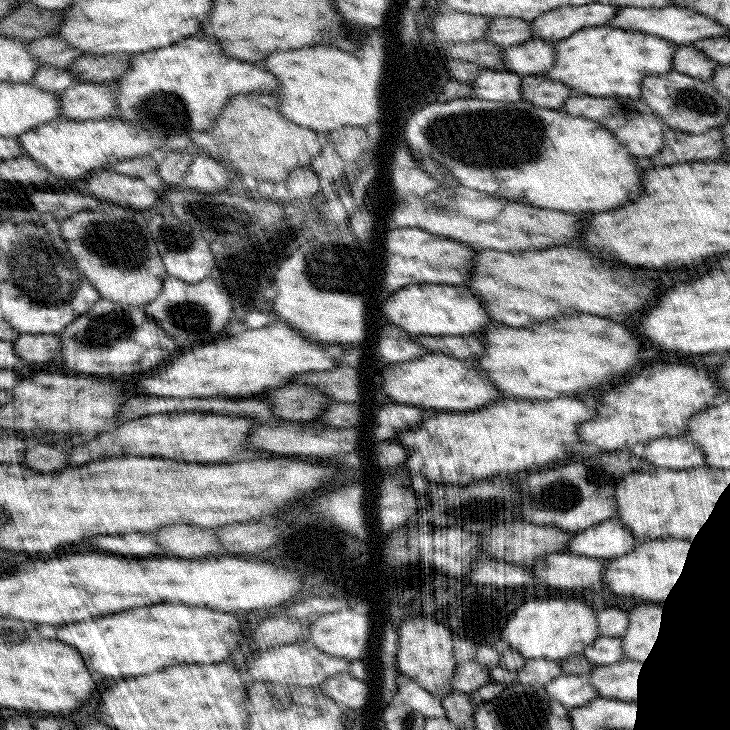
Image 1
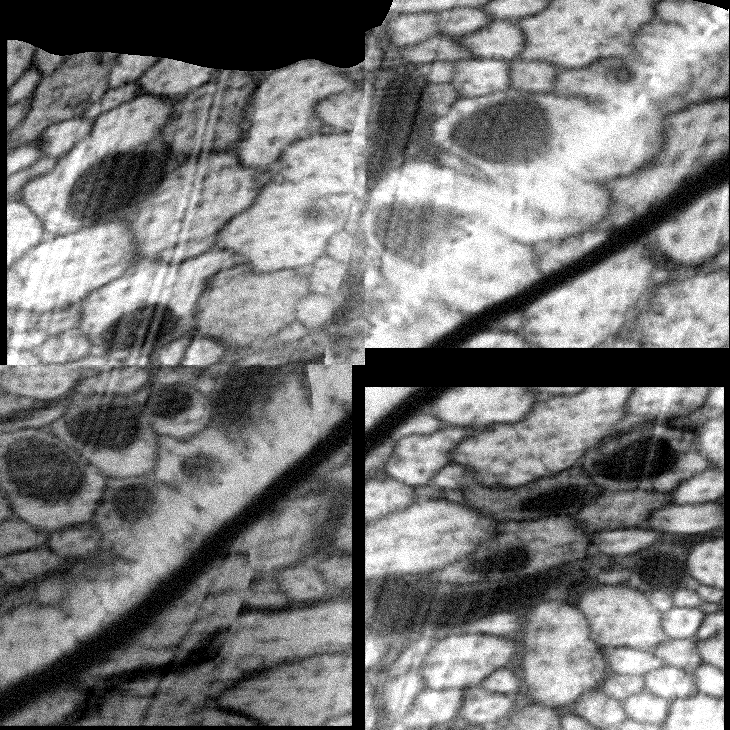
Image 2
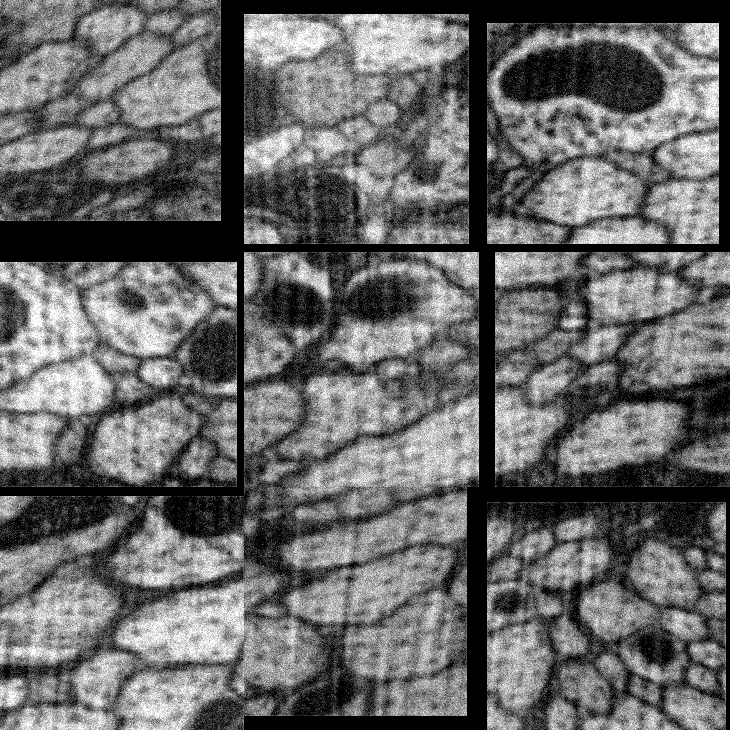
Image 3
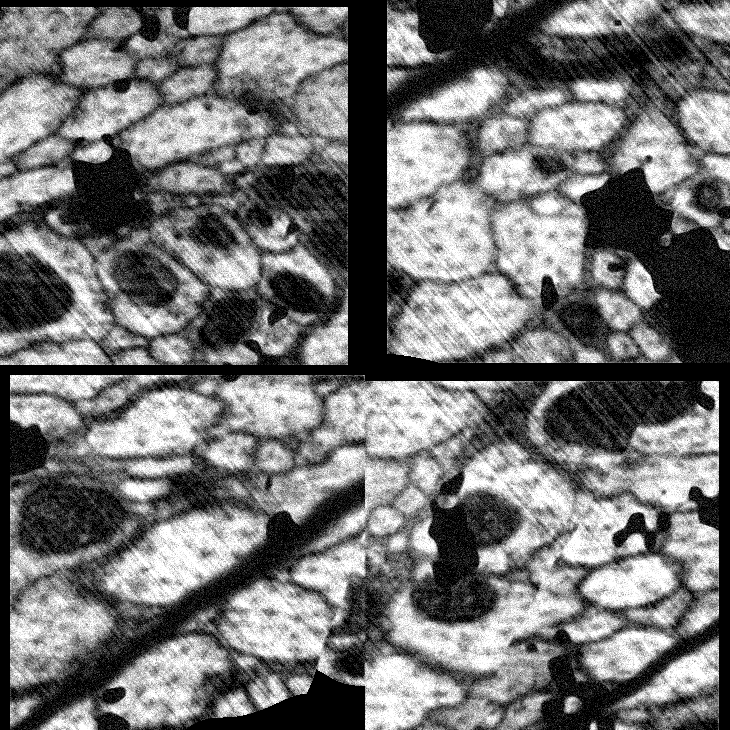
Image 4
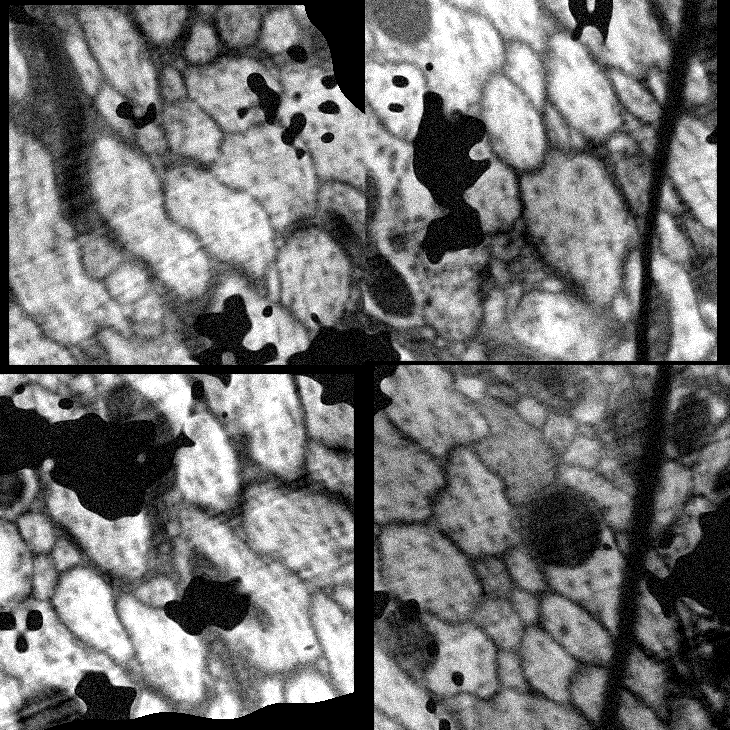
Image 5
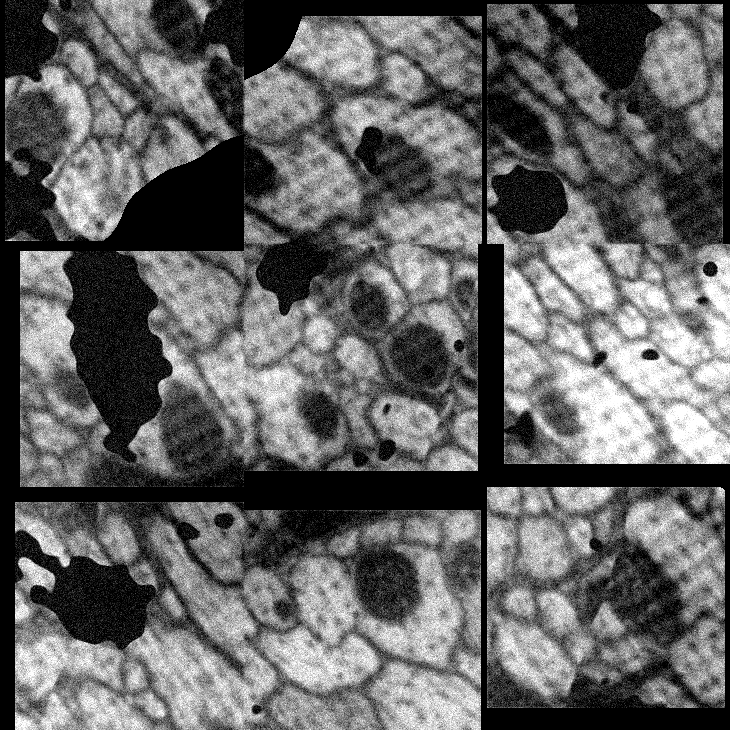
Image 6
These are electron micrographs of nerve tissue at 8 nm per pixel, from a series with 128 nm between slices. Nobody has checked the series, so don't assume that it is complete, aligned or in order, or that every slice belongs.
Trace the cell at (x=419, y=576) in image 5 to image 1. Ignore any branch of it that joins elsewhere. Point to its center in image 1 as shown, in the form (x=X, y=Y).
(x=137, y=18)

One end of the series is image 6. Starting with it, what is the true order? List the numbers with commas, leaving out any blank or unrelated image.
6, 2, 1, 4, 3, 5

